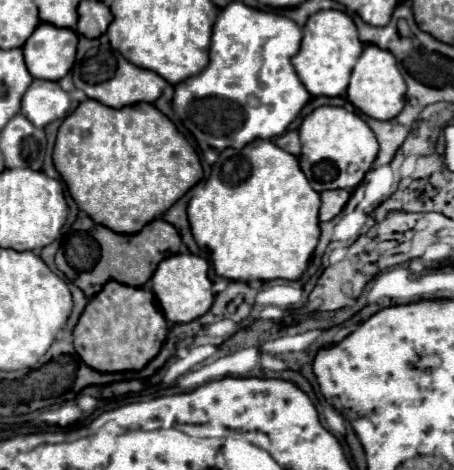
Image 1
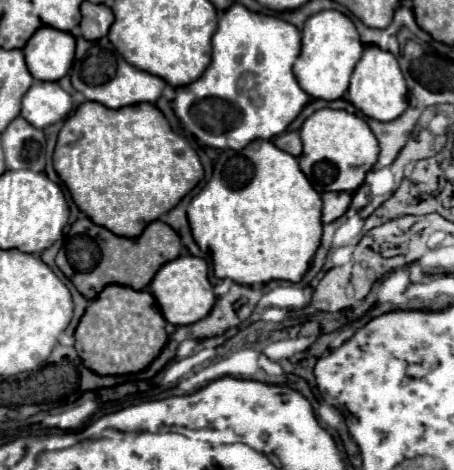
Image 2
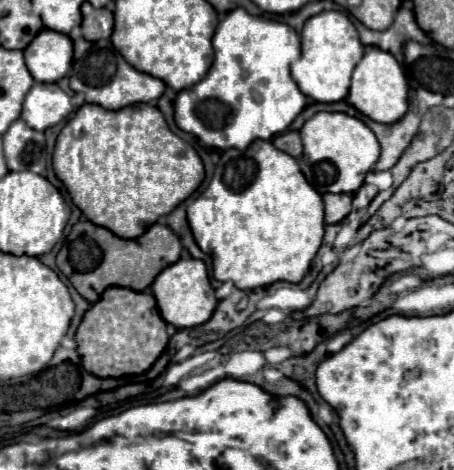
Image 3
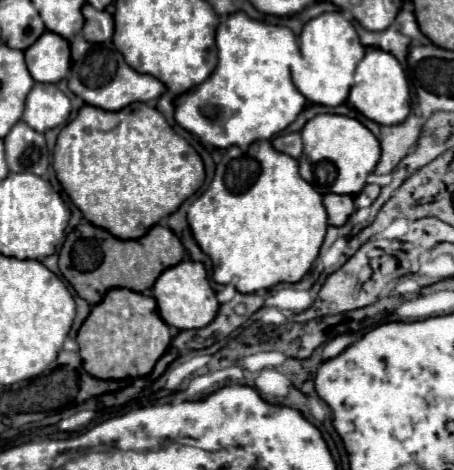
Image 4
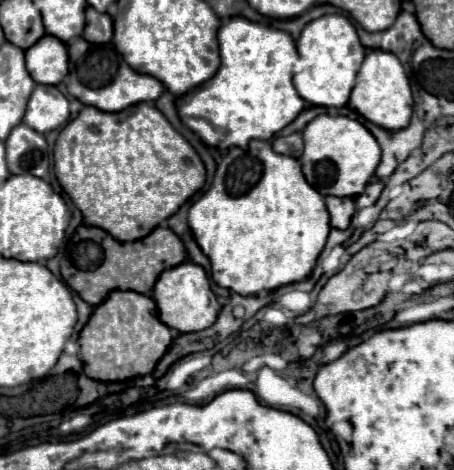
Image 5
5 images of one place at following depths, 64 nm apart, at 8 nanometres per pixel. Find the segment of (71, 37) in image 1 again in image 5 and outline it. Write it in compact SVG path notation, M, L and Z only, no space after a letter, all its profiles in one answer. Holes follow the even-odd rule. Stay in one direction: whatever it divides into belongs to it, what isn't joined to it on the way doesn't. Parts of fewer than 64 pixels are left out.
M44 36L26 50L26 68L38 84L60 84L68 74L68 50L56 36Z

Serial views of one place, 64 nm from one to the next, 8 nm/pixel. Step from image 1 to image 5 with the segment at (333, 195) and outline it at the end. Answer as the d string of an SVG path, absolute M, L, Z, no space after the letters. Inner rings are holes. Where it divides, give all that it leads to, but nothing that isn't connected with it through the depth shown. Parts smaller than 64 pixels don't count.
M326 196L324 198L326 208L330 212L330 226L344 230L350 224L352 214L356 212L354 208L354 200L352 198L338 198L338 196Z

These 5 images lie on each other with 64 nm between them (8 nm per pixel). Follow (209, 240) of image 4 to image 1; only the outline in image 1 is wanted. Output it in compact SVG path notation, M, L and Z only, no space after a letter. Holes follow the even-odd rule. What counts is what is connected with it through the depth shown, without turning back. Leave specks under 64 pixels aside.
M254 140L242 150L228 148L222 156L224 162L220 164L220 170L196 188L188 204L188 220L194 240L202 250L208 250L216 274L228 280L298 280L306 270L320 236L320 196L312 190L304 172L300 172L298 158L270 140Z

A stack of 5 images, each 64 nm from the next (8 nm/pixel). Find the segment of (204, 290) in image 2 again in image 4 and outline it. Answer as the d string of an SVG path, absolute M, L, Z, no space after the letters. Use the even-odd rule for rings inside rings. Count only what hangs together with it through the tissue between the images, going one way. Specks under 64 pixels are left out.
M188 258L172 268L166 268L160 274L160 278L156 280L152 292L158 302L160 318L168 326L174 326L178 330L192 330L192 328L202 328L202 326L210 324L218 312L218 306L220 306L214 290L210 288L204 264L188 260Z

